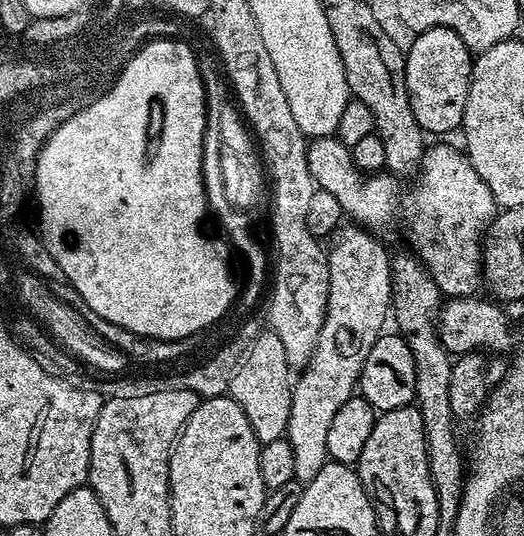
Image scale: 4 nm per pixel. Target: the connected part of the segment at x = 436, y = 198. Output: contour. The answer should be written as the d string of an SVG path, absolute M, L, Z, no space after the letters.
M336 135L319 136L308 141L309 153L307 162L309 172L313 175L313 183L318 189L329 191L335 196L342 213L354 225L366 230L376 229L376 224L384 220L398 220L405 224L409 236L413 239L412 247L416 255L420 257L431 278L438 284L438 290L442 297L477 296L483 284L483 241L490 231L495 213L499 205L494 200L487 182L479 178L475 166L471 166L468 156L460 147L452 148L449 144L431 143L424 149L424 156L420 160L420 168L417 169L415 179L412 181L413 189L400 196L397 193L398 177L382 170L376 174L366 174L360 168L353 165L353 159L349 149L337 139Z

